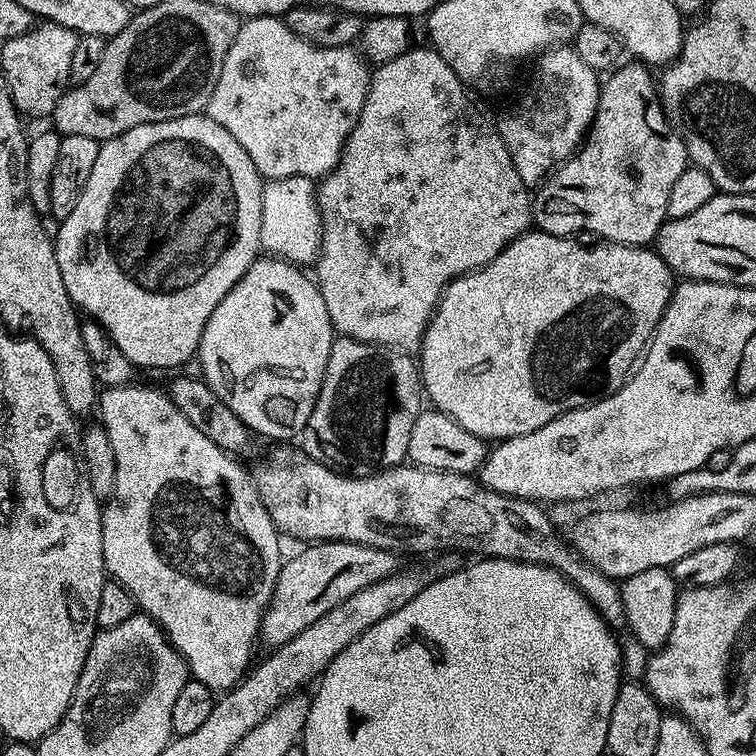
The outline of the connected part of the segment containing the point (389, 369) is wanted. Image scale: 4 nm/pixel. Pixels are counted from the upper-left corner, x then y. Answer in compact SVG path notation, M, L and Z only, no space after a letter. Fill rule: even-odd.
M337 335L332 341L314 410L302 433L304 453L345 476L372 476L403 465L410 446L410 430L414 430L414 422L422 410L420 396L422 400L420 370L411 355Z

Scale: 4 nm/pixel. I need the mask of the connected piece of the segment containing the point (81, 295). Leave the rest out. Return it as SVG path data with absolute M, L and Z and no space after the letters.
M206 114L134 126L134 130L126 130L126 134L103 141L98 150L98 159L90 170L90 178L86 178L86 186L82 186L82 194L78 202L74 202L74 210L70 210L68 217L60 222L58 236L54 241L58 270L62 270L66 294L81 313L89 312L108 331L107 339L114 341L118 350L122 350L122 354L126 354L126 358L130 358L137 369L179 369L199 353L202 330L210 314L214 314L214 306L218 306L218 302L226 298L226 294L240 281L242 274L246 274L246 270L250 270L252 263L261 255L264 185L260 171L256 169L254 162L250 162L250 154L246 154L246 150L238 146L238 141Z

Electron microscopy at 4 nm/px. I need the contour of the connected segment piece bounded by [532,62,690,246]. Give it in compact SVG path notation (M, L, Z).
M621 63L611 73L608 79L612 80L603 81L596 117L584 143L535 189L532 218L539 231L565 238L580 234L576 232L593 232L604 242L648 246L668 219L670 190L674 190L678 174L689 167L688 152L680 135L668 123L660 104L657 81L648 73L651 71L643 63L628 63L632 64Z

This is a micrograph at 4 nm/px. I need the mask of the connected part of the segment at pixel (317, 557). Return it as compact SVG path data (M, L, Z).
M348 540L312 542L301 548L297 556L281 563L274 594L260 623L260 640L268 643L269 649L281 648L290 638L302 634L306 626L314 626L326 610L334 610L358 590L366 590L366 586L398 571L397 553L387 548L371 548Z

